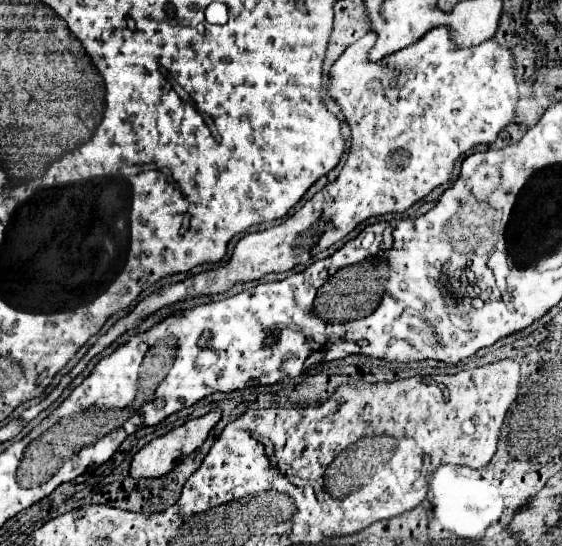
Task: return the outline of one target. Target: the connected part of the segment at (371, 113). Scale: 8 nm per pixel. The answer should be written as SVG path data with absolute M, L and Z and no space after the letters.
M437 26L419 42L377 62L367 60L367 52L373 44L375 32L367 32L351 44L331 68L329 90L339 102L353 134L349 158L339 178L307 200L303 208L285 222L243 236L225 266L195 274L177 284L167 284L141 300L91 346L85 358L63 376L59 386L41 404L27 408L21 420L29 422L41 410L49 408L93 356L115 342L123 332L141 324L151 312L185 298L225 292L237 282L259 280L271 272L287 272L345 238L363 220L389 212L405 212L437 186L451 182L459 156L477 144L493 144L499 132L513 122L519 102L515 58L509 48L497 44L495 38L479 46L459 48L451 36L451 28Z

